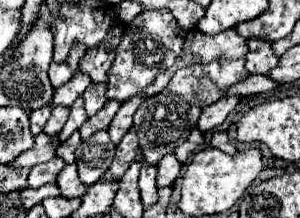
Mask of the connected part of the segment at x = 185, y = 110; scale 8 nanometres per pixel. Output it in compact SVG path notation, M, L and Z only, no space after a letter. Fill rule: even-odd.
M215 60L209 64L195 64L195 66L187 66L175 72L175 76L171 78L169 86L151 96L145 98L143 104L139 106L139 110L135 112L135 124L133 130L139 136L139 144L143 148L143 156L147 164L157 164L165 154L173 152L179 144L183 144L187 140L187 136L191 134L191 128L197 126L197 120L201 116L201 110L207 104L217 102L219 98L223 98L227 94L227 88L245 80L249 74L245 70L245 60Z

